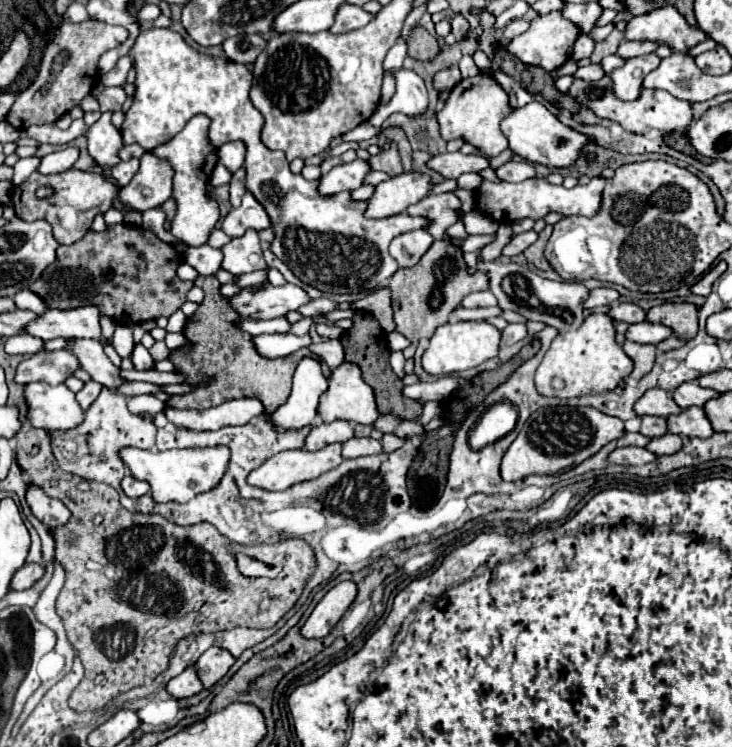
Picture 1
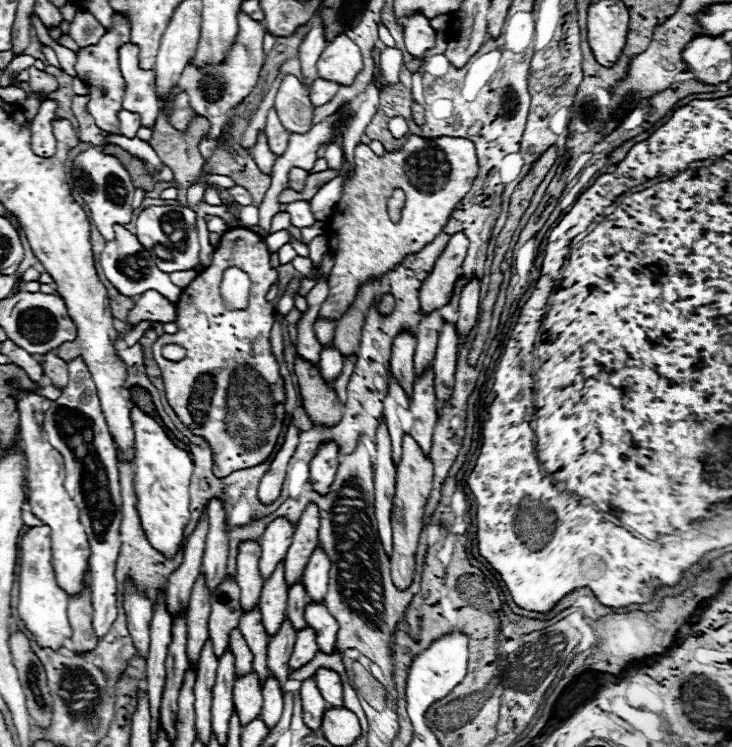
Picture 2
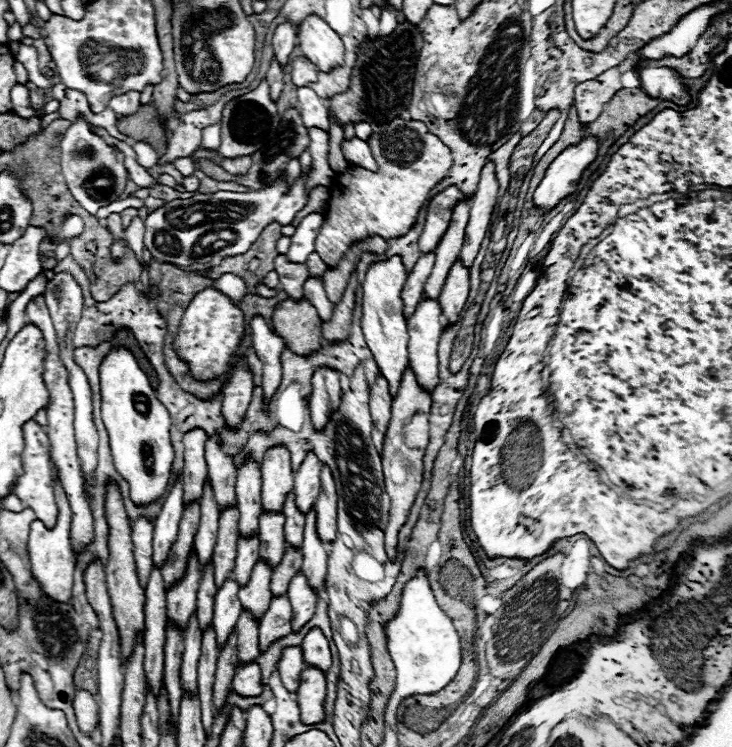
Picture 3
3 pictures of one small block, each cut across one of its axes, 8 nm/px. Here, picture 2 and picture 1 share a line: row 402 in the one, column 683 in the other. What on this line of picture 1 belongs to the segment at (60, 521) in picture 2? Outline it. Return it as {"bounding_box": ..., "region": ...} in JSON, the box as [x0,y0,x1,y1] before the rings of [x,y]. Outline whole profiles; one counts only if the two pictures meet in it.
{"bounding_box":[624,6,708,52],"region":[[[664,6],[642,16],[634,16],[624,30],[624,38],[650,40],[686,52],[688,48],[704,42],[708,36],[700,28],[690,28],[674,6]]]}

